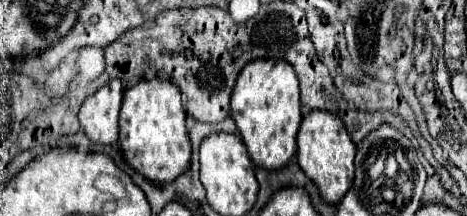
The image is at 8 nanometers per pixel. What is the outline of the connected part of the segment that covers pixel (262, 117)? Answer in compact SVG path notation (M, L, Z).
M257 59L243 67L231 95L231 115L239 135L247 145L249 157L261 169L281 169L295 155L295 139L301 125L299 81L287 61Z

